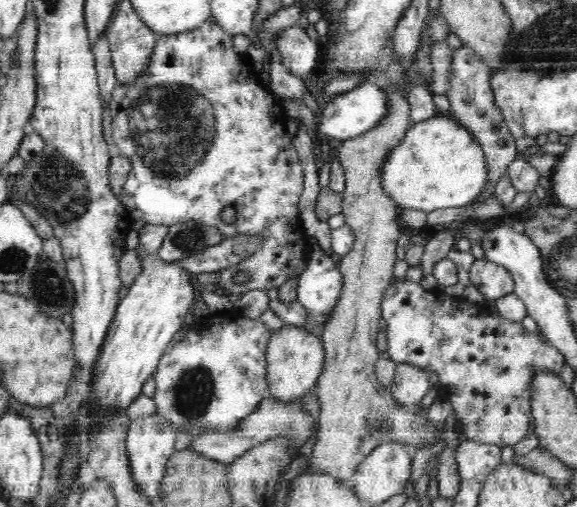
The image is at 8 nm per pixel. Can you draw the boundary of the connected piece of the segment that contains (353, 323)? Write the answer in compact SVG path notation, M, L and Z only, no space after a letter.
M400 58L401 74L404 80L400 84L388 84L381 86L385 92L384 120L376 124L376 128L370 128L364 134L358 134L353 138L344 139L342 146L338 148L338 160L346 170L346 190L342 194L342 214L346 224L354 231L356 242L352 250L340 258L340 272L343 276L343 288L340 298L332 312L330 319L324 324L320 338L324 345L325 360L323 372L317 380L317 398L320 404L320 413L316 419L316 435L306 450L309 454L307 469L311 472L326 472L338 480L349 482L356 472L358 465L374 450L374 448L387 443L402 443L409 447L418 444L432 445L437 439L444 441L442 426L436 421L420 419L418 414L413 415L406 411L393 398L390 390L384 389L375 374L376 364L380 361L381 352L376 347L379 333L379 324L382 312L382 300L388 284L393 279L394 262L396 262L396 243L400 238L400 226L398 226L398 206L386 196L382 188L381 168L385 156L389 150L396 146L412 126L410 107L408 104L408 88L406 82L416 84L414 60Z

